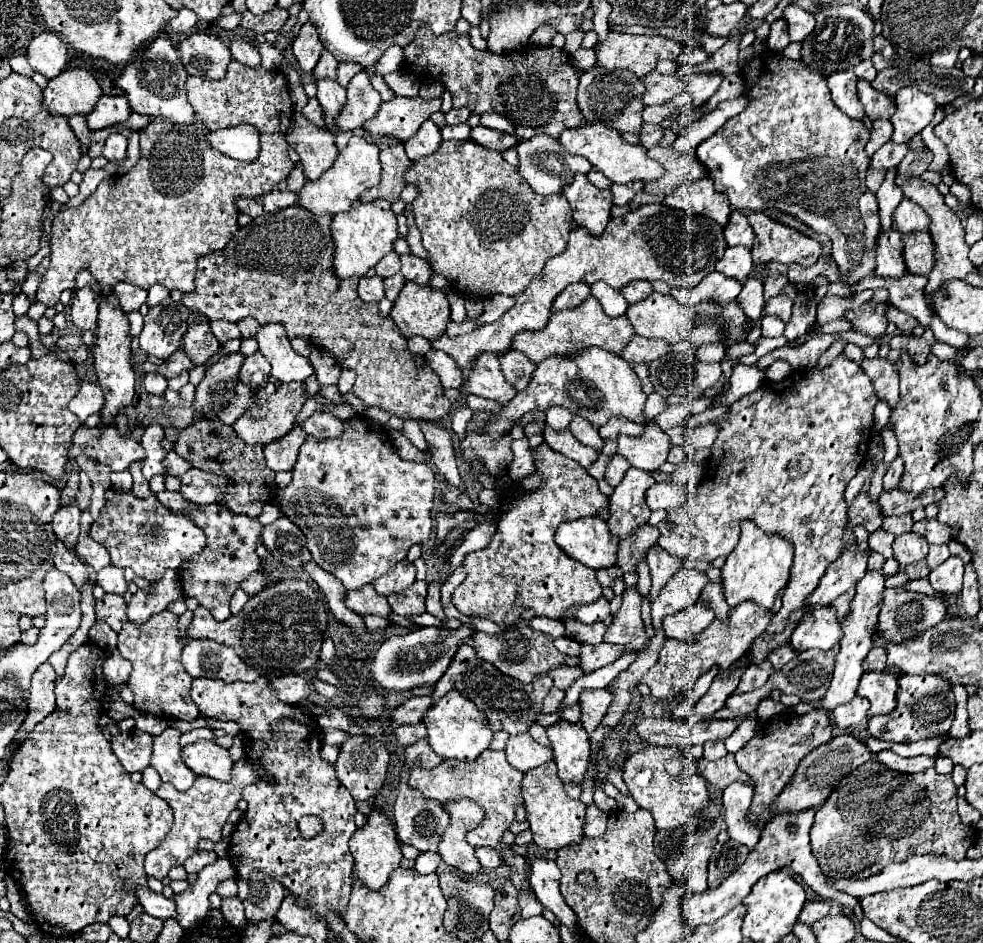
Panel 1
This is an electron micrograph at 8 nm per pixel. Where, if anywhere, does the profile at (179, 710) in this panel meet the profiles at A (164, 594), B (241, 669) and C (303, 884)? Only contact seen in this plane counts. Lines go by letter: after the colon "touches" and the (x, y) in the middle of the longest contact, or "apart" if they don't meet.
A: touches (147, 620)
B: touches (183, 664)
C: touches (193, 698)

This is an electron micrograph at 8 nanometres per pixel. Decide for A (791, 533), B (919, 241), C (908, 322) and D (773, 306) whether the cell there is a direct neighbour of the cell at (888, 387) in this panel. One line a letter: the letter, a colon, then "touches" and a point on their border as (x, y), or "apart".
A: touches (870, 380)
B: apart
C: apart
D: apart

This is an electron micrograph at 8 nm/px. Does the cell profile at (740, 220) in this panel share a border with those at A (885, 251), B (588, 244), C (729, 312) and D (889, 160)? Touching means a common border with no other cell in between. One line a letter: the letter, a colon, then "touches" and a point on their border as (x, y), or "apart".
A: apart
B: touches (724, 237)
C: apart
D: apart

